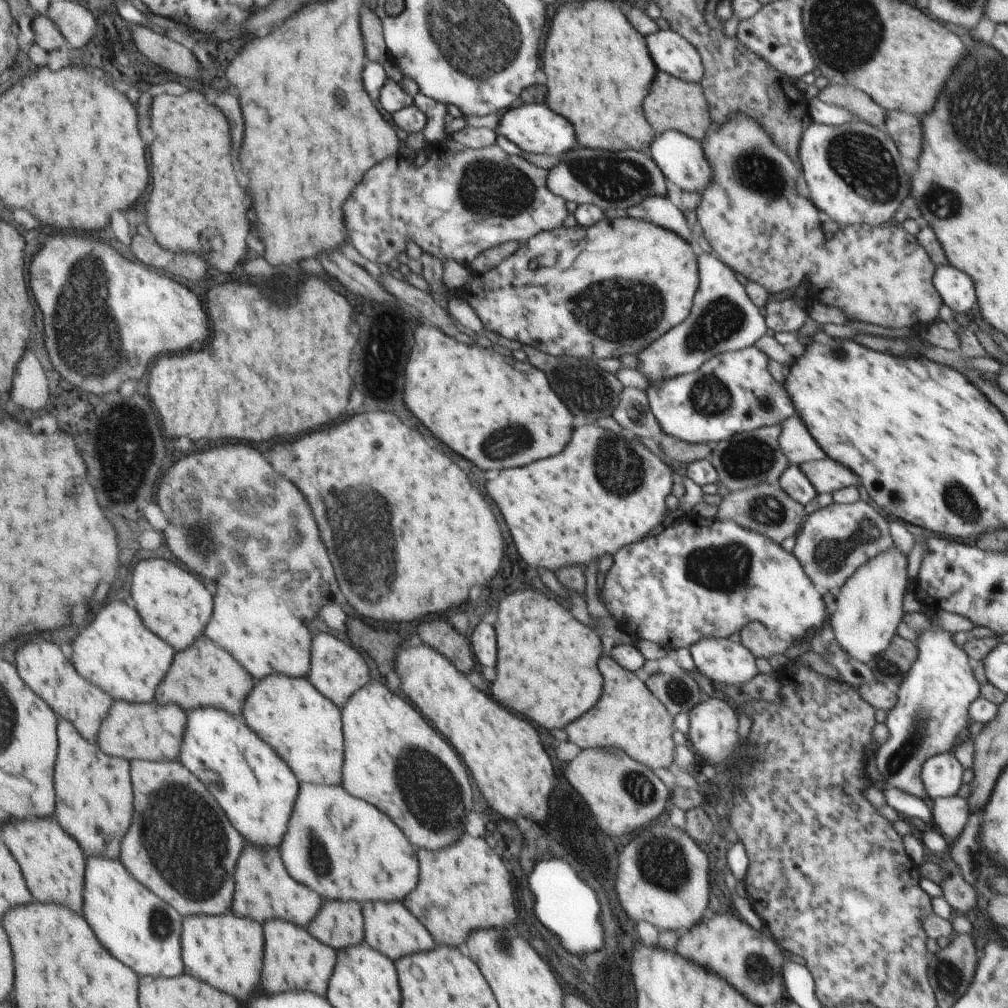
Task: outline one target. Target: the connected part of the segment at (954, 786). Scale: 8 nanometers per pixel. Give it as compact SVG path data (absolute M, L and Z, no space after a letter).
M953 752L927 758L921 770L922 784L926 794L932 800L956 795L962 784L962 772L964 768Z

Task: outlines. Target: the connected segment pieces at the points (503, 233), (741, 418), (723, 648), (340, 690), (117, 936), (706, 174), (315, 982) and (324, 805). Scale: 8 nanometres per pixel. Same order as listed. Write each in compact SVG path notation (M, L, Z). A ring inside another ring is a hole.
M446 138L443 141L437 142L434 146L431 146L430 149L424 154L424 159L426 159L426 164L421 164L421 161L417 160L416 162L408 162L406 158L402 158L397 154L397 156L392 156L392 158L386 158L372 166L362 182L352 190L350 198L346 200L344 204L344 216L346 216L346 228L348 228L348 234L350 234L350 240L352 244L356 246L356 250L368 258L370 262L378 264L387 264L389 265L398 254L404 253L406 251L406 246L408 242L416 242L418 246L424 252L430 252L434 254L436 258L440 258L440 261L443 263L450 258L454 258L460 264L470 264L470 262L476 258L481 252L488 250L489 248L498 246L506 241L516 241L519 244L524 244L532 236L536 236L538 232L544 232L548 230L554 230L556 228L562 227L562 222L566 220L568 216L568 208L566 208L566 201L556 194L552 194L548 188L546 188L546 174L548 169L540 168L520 156L510 156L494 143L492 146L484 146L484 148L470 148L456 142L452 138ZM398 192L402 192L402 196L406 194L406 202L402 198L402 210L400 210L400 202L398 202Z
M755 344L717 354L696 372L660 380L645 390L650 410L666 435L688 443L719 443L740 432L781 424L798 413L784 383L772 378L768 366L768 356Z
M704 638L689 647L696 675L704 674L712 682L738 686L758 674L756 657L741 642L729 638Z
M316 633L316 636L312 637L310 656L310 672L307 679L320 694L329 698L336 708L341 709L355 692L370 684L372 680L364 656L356 648L352 648L352 645L342 642L332 634Z
M106 856L88 858L88 898L84 898L84 914L96 926L100 942L108 946L114 958L124 958L139 978L176 978L184 974L183 918L164 902L155 891L136 880L120 860Z
M667 130L662 134L657 134L654 142L650 144L648 154L658 164L664 178L674 182L682 191L698 192L701 195L708 188L708 184L712 182L712 178L716 178L711 163L708 162L706 154L704 154L701 142L688 138L676 130Z
M267 920L263 924L266 937L266 960L264 960L264 988L266 994L292 992L294 986L304 986L304 990L318 996L326 996L328 981L336 964L337 951L326 944L318 942L300 927L283 920ZM282 986L282 988L280 988Z
M300 784L298 798L294 802L292 818L288 822L286 836L280 844L280 856L286 872L300 884L312 888L326 900L352 902L403 902L416 888L419 864L404 832L376 806L348 794L342 786L324 784Z

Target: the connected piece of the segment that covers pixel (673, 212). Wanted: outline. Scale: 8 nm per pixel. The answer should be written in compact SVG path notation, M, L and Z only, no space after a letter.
M656 194L656 196L645 197L636 206L628 208L627 214L628 217L640 218L640 220L650 222L650 224L672 230L684 242L692 242L691 228L688 227L683 210L678 209L666 195Z

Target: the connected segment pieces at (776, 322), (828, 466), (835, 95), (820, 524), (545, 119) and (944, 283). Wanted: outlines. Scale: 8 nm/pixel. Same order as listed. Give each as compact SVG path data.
M772 300L765 306L765 321L767 328L774 332L794 332L804 325L806 317L809 316L808 308L802 308L792 300Z
M828 457L818 462L799 464L799 466L804 476L812 482L812 486L820 494L833 494L841 488L860 485L860 480L850 472L849 468Z
M827 85L820 91L818 98L830 106L848 108L856 118L860 118L859 121L866 120L880 130L886 128L886 109L852 85Z
M864 500L853 502L852 504L832 503L826 508L820 508L818 512L806 516L803 521L802 528L795 535L796 546L794 546L794 556L802 564L804 572L810 577L821 595L826 594L828 591L838 594L842 585L868 560L874 558L884 550L890 550L890 546L894 544L892 535L890 534L890 527L888 520L877 512Z
M524 103L518 108L510 107L503 116L500 116L495 133L516 144L520 150L532 152L532 154L548 154L558 157L558 154L564 154L578 144L572 124L560 114L552 112L546 104Z
M937 266L933 278L934 286L943 302L955 313L966 313L977 302L973 280L955 266Z

